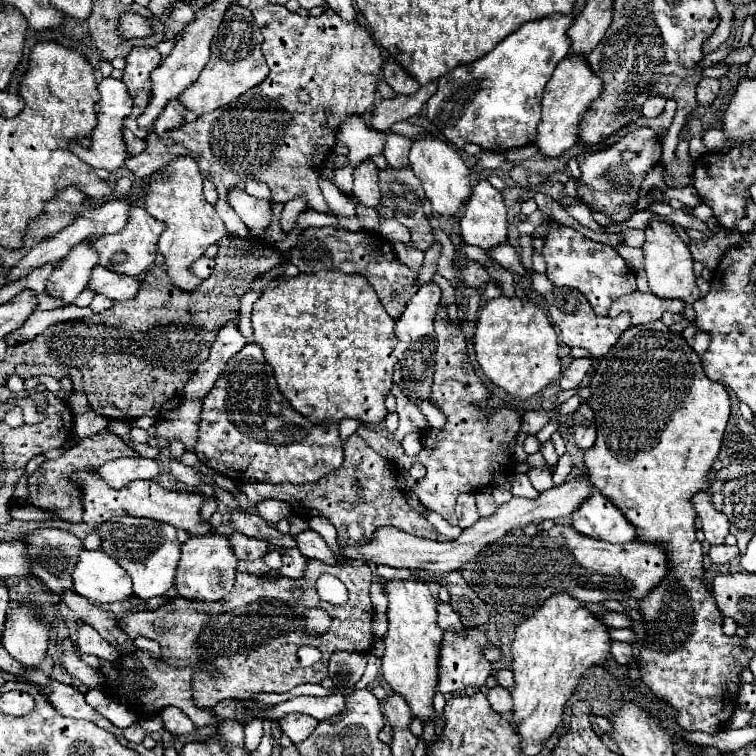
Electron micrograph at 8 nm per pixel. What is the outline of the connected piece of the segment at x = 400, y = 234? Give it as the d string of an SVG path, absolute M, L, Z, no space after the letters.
M386 219L386 221L380 221L380 227L378 231L390 239L390 241L400 241L400 243L410 243L410 233L404 225L400 223L392 223L392 219Z

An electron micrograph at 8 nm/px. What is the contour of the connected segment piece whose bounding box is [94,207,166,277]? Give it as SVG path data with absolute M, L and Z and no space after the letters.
M132 207L132 213L130 213L130 221L126 223L126 227L120 231L120 233L114 233L114 235L106 235L106 237L100 237L94 241L94 247L100 255L100 265L114 271L114 273L120 273L120 275L130 275L130 277L140 277L142 273L146 273L152 265L154 265L154 259L156 259L156 243L158 243L158 235L164 231L164 223L150 217L146 213L146 209L142 207Z

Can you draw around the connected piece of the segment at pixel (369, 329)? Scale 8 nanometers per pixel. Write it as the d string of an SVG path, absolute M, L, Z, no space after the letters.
M320 271L320 273L310 273L310 275L306 275L306 273L302 273L298 277L284 277L282 275L278 279L272 279L266 285L266 289L262 291L262 297L254 303L252 329L254 329L254 343L258 347L262 347L266 361L270 361L270 365L274 369L278 389L288 399L292 409L298 411L300 415L304 415L310 423L328 425L328 423L338 423L342 419L356 419L356 421L362 421L366 425L378 425L380 421L384 421L384 417L386 417L384 401L390 393L392 373L394 373L394 365L396 365L396 357L392 353L394 345L396 345L396 335L394 335L396 321L384 311L382 303L378 301L378 295L374 293L374 289L370 289L370 283L362 275L344 275L340 271Z

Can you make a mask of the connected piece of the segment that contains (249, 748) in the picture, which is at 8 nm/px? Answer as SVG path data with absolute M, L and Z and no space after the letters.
M250 719L244 729L244 749L248 755L260 745L260 739L262 739L262 721Z

